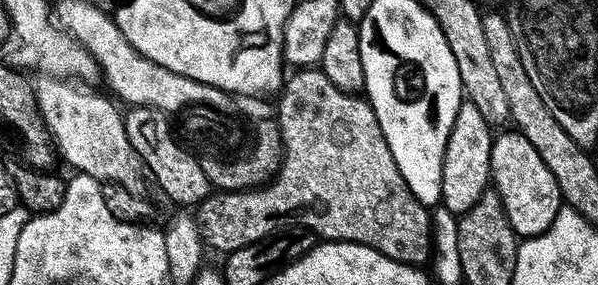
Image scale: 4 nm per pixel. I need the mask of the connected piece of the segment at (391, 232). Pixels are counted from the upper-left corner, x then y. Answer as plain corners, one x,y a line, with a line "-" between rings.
311,67
305,71
298,71
293,74
295,77
285,82
284,88
280,94
282,102
278,105
278,114
276,120
282,127
282,148
284,156
282,159
282,168
268,185
260,189
247,189
244,193
223,193
215,192
208,200
202,202
196,209
196,220
198,230
202,232
202,239
207,250
215,249
221,255
229,255
240,251
244,247
252,247
252,243
267,241
270,237
281,234
284,229
307,229
312,231
323,242
326,243
345,243
347,245
363,245
372,251
380,251
388,259
392,259
401,265
412,265
415,267
426,267
431,264
432,258
436,252
434,247
434,231
432,224
432,213
427,206
412,195
412,187
404,183
404,175
400,175
400,167
396,167
396,159
392,156
392,147
388,147
388,139
384,139
384,131
380,127
380,119
376,119
376,111
370,106
369,100
361,96
345,93
328,79
317,68

